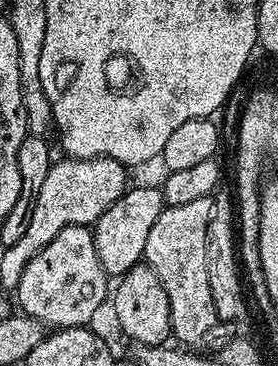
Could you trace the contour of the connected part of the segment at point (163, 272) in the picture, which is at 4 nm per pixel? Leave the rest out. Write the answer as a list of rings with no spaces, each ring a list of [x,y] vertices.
[[[199,197],[199,201],[191,201],[188,205],[166,207],[163,213],[159,213],[159,221],[151,225],[151,233],[147,233],[143,263],[152,269],[155,277],[159,277],[167,291],[171,307],[169,329],[172,338],[177,338],[176,342],[185,349],[201,349],[204,343],[213,343],[217,339],[219,322],[210,282],[207,281],[205,254],[212,203],[210,197]]]

